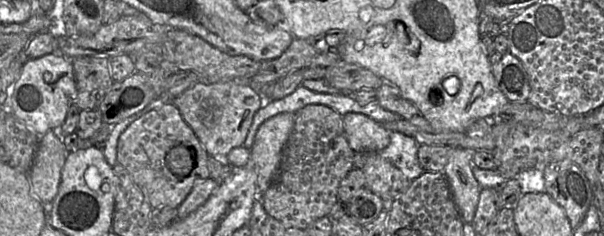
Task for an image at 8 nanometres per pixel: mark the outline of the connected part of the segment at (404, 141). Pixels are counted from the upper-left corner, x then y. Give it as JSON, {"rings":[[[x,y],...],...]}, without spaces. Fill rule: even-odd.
{"rings":[[[392,131],[388,146],[380,154],[400,169],[409,181],[413,181],[424,172],[417,156],[419,145],[415,138]]]}

